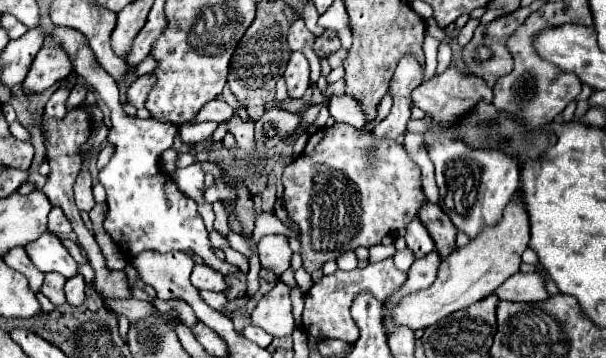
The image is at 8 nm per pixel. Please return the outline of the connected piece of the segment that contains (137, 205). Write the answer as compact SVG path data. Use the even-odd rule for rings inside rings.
M55 27L51 37L69 51L75 73L81 75L111 109L111 131L109 131L107 143L113 147L113 157L99 171L99 183L103 183L107 191L107 215L105 215L103 227L111 235L111 239L117 245L121 245L129 255L139 255L143 251L167 253L167 251L191 249L195 255L199 255L205 261L207 267L219 271L225 277L233 275L237 267L229 265L227 261L219 259L213 253L207 237L207 229L197 211L197 203L189 199L169 175L161 175L159 159L161 159L161 153L173 145L177 127L171 123L159 123L153 119L139 121L135 117L129 117L119 107L121 103L119 103L119 89L115 79L103 67L95 71L97 59L87 39L79 31Z

